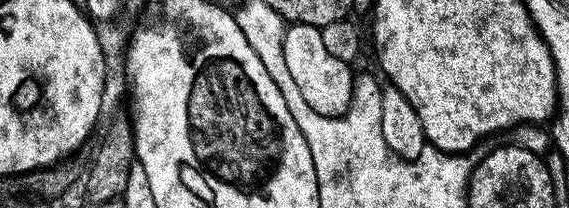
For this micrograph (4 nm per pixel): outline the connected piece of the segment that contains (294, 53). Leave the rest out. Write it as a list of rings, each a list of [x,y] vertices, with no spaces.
[[[300,23],[290,24],[283,32],[283,48],[285,49],[285,65],[289,65],[289,73],[297,89],[301,89],[301,97],[309,101],[313,110],[322,115],[345,114],[355,92],[356,72],[352,64],[337,61],[337,57],[332,57],[325,50],[319,28]]]

